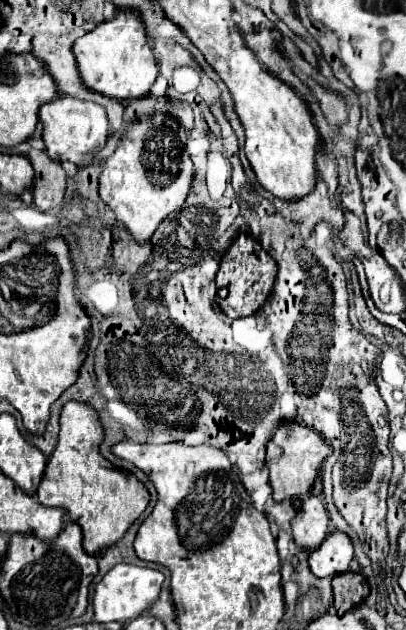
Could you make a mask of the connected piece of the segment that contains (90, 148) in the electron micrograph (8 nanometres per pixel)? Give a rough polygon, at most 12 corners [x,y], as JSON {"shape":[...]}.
{"shape":[[57,95],[39,109],[45,151],[77,167],[105,147],[105,109]]}

